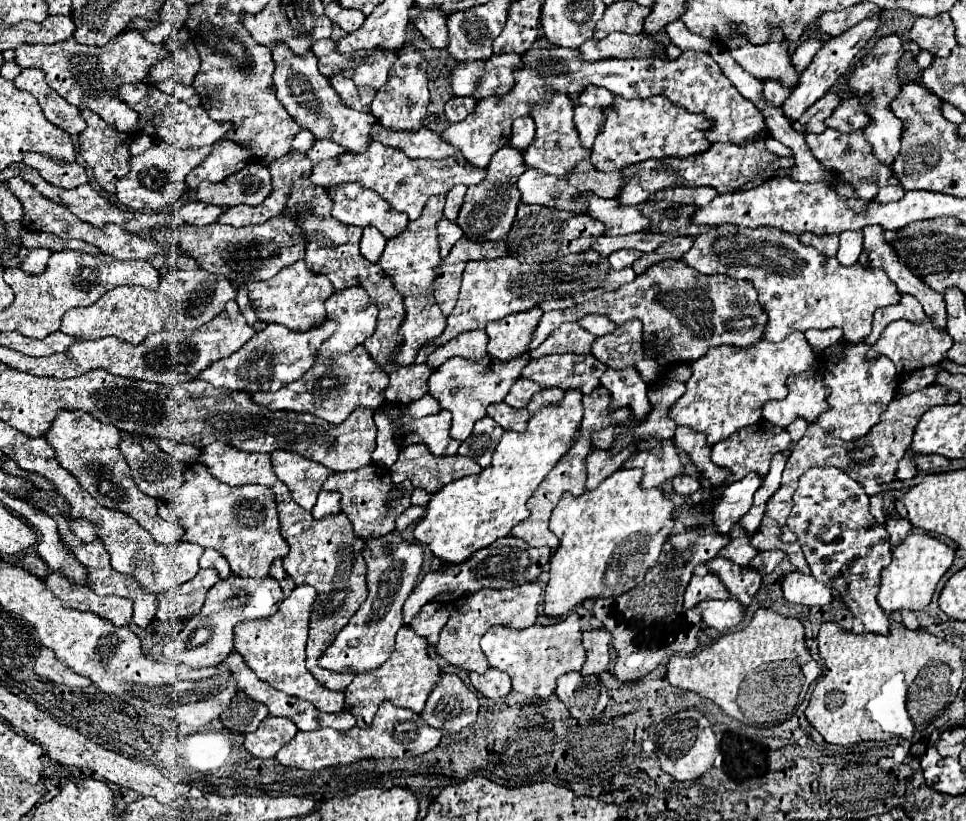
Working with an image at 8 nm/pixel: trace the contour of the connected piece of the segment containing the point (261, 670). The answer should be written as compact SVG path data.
M296 587L280 605L278 613L268 619L258 621L242 621L234 629L234 649L244 657L246 665L266 683L284 691L286 695L294 695L312 703L320 711L340 711L344 709L344 693L324 689L306 669L304 665L304 647L308 637L308 621L312 601L316 599L316 591L312 587Z

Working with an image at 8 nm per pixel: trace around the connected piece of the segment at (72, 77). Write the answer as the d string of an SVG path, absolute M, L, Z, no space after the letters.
M124 31L104 47L80 45L74 39L52 44L24 44L16 49L16 63L20 67L38 67L46 73L46 83L80 111L90 109L98 113L108 125L124 133L136 133L138 113L118 99L118 89L126 83L140 83L146 79L148 69L168 51L164 45L152 45L136 31Z

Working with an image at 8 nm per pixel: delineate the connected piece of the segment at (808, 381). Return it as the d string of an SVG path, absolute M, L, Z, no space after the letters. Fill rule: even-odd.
M818 359L812 369L798 373L798 377L790 377L788 395L780 401L768 401L762 407L762 417L778 427L786 427L796 417L804 417L812 423L816 415L828 409L828 387L824 387L822 375L824 363Z

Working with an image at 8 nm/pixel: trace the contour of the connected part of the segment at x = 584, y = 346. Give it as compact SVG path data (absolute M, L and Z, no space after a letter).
M564 323L530 355L532 359L540 359L552 353L590 353L592 341L594 335L582 329L578 323Z

